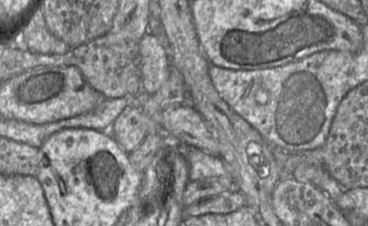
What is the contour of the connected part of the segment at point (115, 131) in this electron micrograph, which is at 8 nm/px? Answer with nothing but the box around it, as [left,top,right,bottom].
[112,107,148,154]

